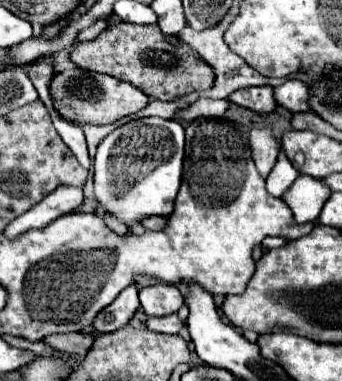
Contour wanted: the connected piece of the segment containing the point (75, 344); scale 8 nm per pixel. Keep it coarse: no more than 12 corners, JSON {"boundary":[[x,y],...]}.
{"boundary":[[51,334],[47,346],[63,354],[85,356],[93,346],[91,334]]}

